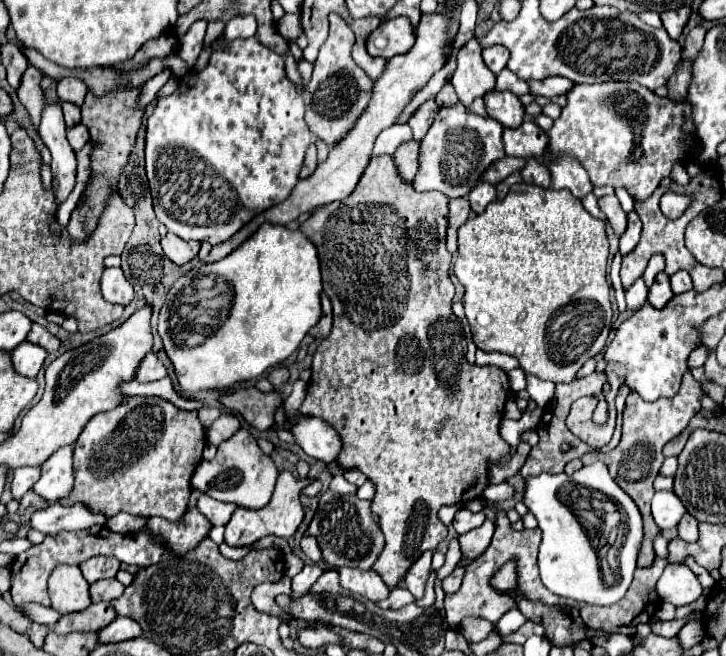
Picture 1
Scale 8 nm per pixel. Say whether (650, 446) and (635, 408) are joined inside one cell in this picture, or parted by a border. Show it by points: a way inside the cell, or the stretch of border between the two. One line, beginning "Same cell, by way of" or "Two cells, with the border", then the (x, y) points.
Same cell, by way of (648, 426)

